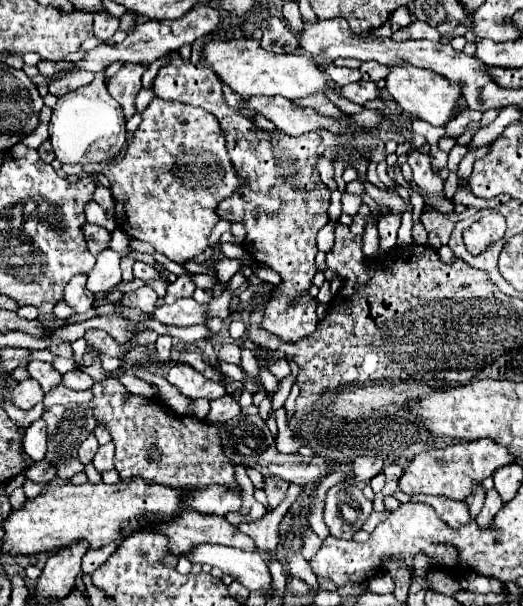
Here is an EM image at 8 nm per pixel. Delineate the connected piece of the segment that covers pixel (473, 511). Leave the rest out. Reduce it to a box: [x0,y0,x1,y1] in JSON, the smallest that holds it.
[464,488,485,518]

